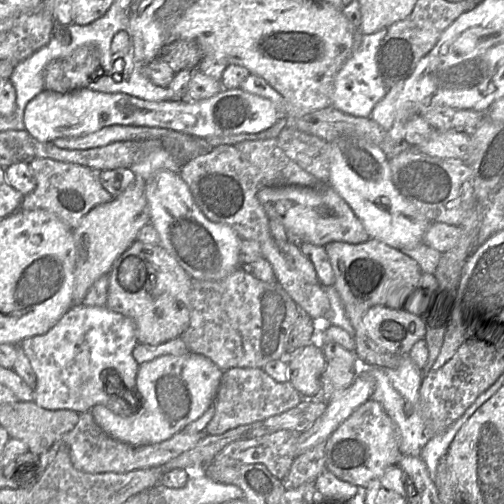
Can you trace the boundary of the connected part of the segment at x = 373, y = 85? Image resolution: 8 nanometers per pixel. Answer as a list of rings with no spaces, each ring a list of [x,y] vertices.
[[[388,27],[371,34],[363,34],[359,31],[359,28],[356,30],[355,49],[334,80],[332,90],[333,107],[353,116],[371,118],[375,105],[391,88],[385,84],[377,64],[377,53],[387,33]]]

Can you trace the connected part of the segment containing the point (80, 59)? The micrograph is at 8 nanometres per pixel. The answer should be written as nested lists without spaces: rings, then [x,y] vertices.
[[[94,45],[75,49],[69,56],[50,62],[43,71],[44,90],[57,93],[88,88],[100,70],[99,51]]]

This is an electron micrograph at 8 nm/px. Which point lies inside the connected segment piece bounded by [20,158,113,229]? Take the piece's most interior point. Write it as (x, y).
(69, 191)

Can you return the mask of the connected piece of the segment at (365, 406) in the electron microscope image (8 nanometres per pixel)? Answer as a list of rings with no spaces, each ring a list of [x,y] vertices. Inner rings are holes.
[[[370,398],[355,409],[325,442],[325,468],[339,479],[365,489],[388,468],[397,466],[401,454],[393,421],[381,404]]]

